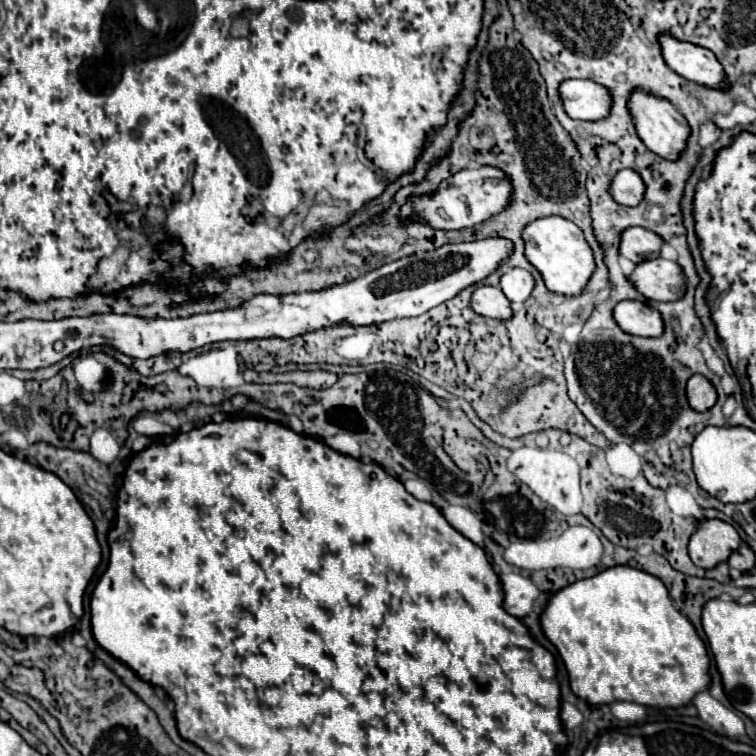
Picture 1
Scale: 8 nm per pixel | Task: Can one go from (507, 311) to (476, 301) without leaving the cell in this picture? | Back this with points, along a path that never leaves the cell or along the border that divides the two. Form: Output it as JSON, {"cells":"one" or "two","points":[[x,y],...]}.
{"cells":"one","points":[[492,304]]}

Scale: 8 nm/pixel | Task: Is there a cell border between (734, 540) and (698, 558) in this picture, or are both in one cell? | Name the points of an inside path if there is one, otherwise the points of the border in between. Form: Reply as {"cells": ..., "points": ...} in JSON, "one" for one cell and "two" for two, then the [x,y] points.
{"cells":"one","points":[[698,544]]}

